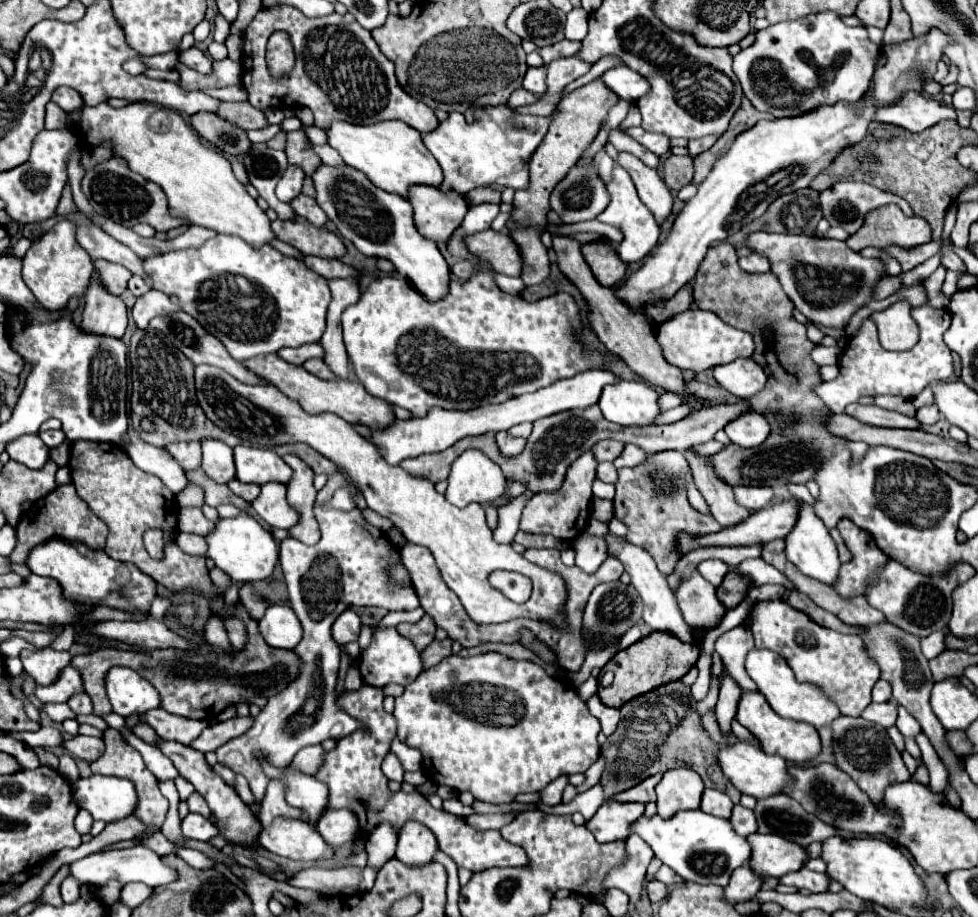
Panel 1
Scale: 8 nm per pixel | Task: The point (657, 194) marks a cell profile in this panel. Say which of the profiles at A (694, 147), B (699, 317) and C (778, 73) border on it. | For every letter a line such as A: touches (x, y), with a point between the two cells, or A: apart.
A: apart
B: apart
C: apart

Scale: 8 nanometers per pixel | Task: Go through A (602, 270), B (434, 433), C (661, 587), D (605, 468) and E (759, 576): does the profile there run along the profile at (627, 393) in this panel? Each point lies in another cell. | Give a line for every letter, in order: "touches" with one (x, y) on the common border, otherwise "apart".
A: apart
B: touches (603, 387)
C: apart
D: apart
E: apart

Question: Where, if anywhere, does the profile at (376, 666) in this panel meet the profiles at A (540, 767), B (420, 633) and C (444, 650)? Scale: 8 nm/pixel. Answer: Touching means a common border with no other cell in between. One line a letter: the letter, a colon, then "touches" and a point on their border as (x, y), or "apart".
A: touches (414, 678)
B: touches (408, 639)
C: touches (421, 661)

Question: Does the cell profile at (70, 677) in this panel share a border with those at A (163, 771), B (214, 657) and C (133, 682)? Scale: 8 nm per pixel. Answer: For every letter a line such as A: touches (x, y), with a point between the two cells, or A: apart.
A: apart
B: touches (79, 674)
C: apart

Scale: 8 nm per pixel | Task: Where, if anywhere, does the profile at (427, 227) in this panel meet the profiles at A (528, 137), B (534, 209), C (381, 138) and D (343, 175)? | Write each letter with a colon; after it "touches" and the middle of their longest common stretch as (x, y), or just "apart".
A: touches (450, 190)
B: apart
C: touches (421, 184)
D: touches (415, 225)

